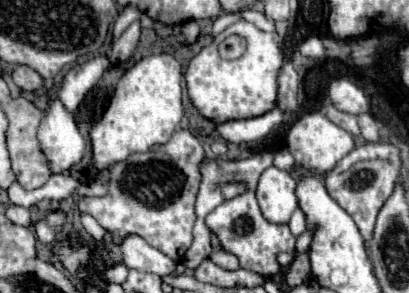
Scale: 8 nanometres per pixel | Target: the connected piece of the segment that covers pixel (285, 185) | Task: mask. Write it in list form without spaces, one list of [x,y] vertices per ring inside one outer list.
[[[270,166],[262,172],[256,198],[266,220],[274,224],[286,224],[290,220],[292,212],[298,208],[296,184],[298,180],[290,176],[290,172],[276,166]]]

